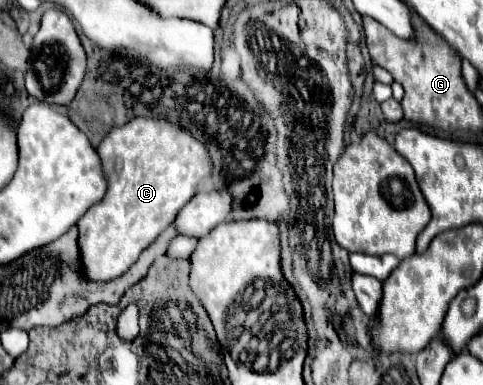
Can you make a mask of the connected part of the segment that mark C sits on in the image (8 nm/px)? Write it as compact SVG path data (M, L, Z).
M135 117L111 129L97 151L109 189L105 199L79 219L79 249L83 273L89 279L115 279L173 223L181 207L197 193L201 179L211 175L213 161L205 143L181 123L151 117Z

